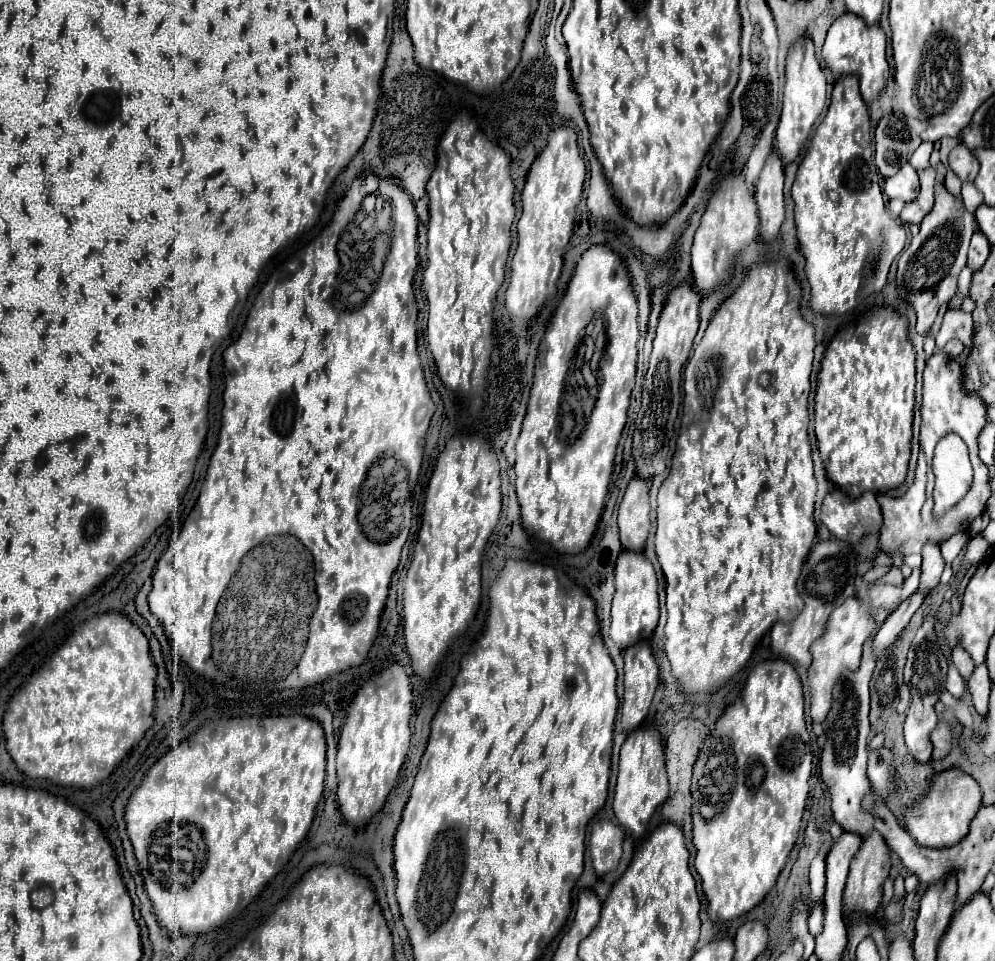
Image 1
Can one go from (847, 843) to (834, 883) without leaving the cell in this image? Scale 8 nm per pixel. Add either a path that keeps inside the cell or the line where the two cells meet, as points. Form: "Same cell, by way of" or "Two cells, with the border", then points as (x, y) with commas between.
Same cell, by way of (833, 864)

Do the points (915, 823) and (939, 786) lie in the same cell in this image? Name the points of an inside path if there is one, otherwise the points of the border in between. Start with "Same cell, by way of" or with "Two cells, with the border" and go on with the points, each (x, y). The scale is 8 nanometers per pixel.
Same cell, by way of (921, 823)

